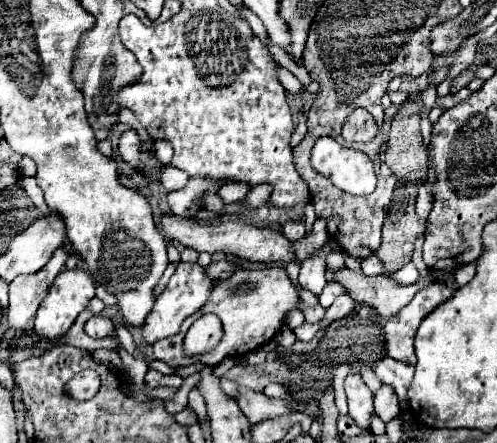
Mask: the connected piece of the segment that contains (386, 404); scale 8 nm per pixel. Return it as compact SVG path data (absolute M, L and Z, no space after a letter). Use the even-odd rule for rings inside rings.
M382 385L376 393L374 393L374 409L380 415L380 419L384 423L388 423L390 419L394 419L400 413L398 407L398 397L394 393L394 387L390 385Z

